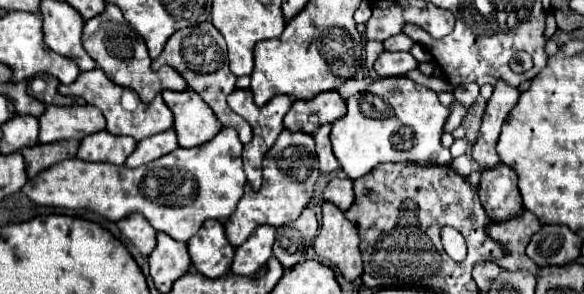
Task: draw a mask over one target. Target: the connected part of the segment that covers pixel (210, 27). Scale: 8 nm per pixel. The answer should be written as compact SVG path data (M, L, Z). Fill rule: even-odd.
M202 22L198 26L190 26L190 28L182 28L178 32L174 32L170 36L170 40L166 42L162 54L152 62L152 70L158 70L164 64L172 66L186 80L188 88L206 100L206 104L214 110L214 114L222 122L222 126L230 126L238 132L242 144L248 144L252 140L250 124L242 116L232 112L232 108L226 104L226 96L236 90L236 76L228 68L226 42L224 42L222 34L214 28L214 24Z

